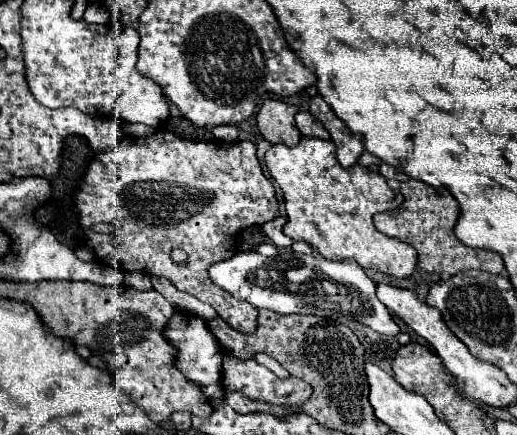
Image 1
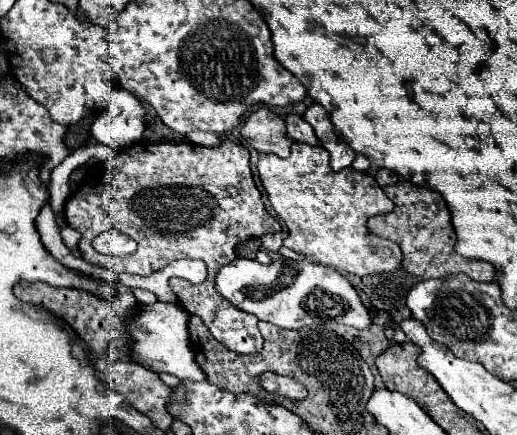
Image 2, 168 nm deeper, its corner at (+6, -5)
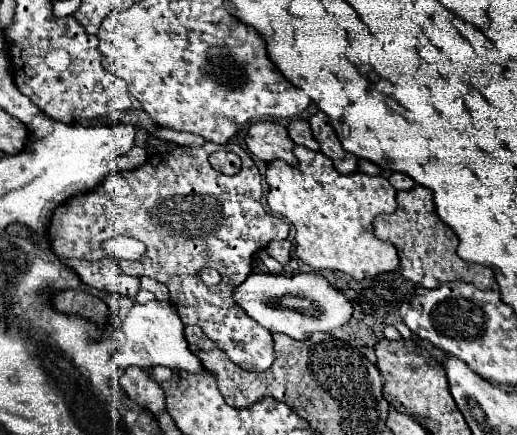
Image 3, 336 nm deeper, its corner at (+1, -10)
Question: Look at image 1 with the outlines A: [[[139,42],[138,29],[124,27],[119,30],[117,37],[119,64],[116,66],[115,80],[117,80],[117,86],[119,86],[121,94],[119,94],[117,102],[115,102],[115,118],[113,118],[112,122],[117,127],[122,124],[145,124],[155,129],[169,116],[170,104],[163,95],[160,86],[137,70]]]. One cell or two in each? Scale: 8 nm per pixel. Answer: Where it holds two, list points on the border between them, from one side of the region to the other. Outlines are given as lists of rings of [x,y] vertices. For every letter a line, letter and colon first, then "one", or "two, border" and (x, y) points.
A: one

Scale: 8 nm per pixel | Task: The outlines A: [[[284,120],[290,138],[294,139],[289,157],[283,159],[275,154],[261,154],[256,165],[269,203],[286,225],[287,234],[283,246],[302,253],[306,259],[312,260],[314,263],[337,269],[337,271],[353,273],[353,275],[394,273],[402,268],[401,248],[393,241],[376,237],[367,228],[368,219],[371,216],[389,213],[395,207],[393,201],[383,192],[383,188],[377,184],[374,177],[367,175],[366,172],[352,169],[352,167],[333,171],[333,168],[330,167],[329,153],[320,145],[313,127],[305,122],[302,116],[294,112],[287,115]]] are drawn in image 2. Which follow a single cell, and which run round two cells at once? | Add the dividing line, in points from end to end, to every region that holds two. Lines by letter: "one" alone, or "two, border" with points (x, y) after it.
A: two, border (294, 142), (306, 142), (311, 145), (319, 144)

